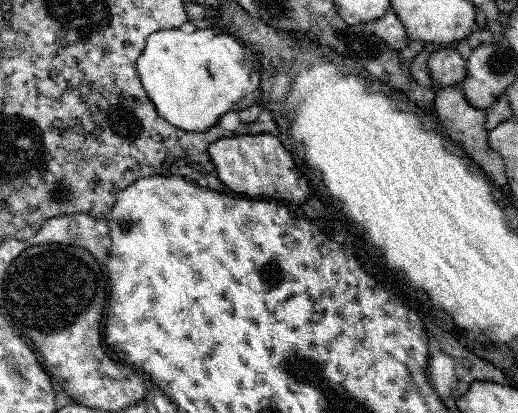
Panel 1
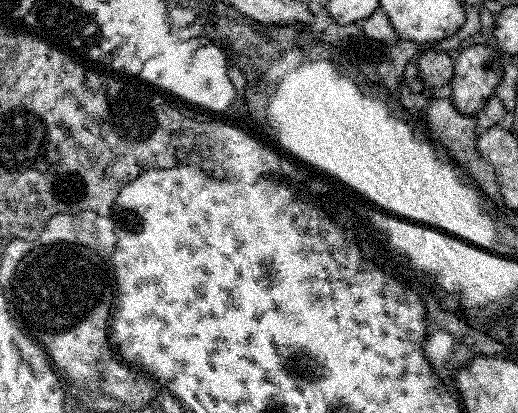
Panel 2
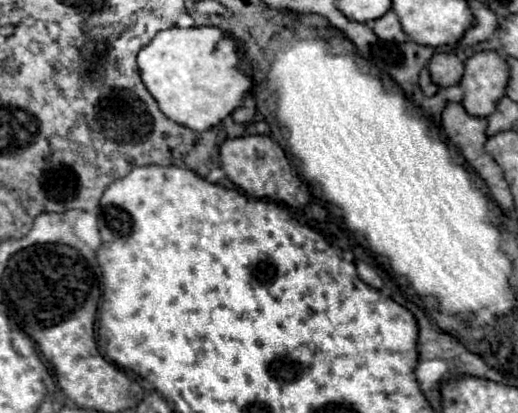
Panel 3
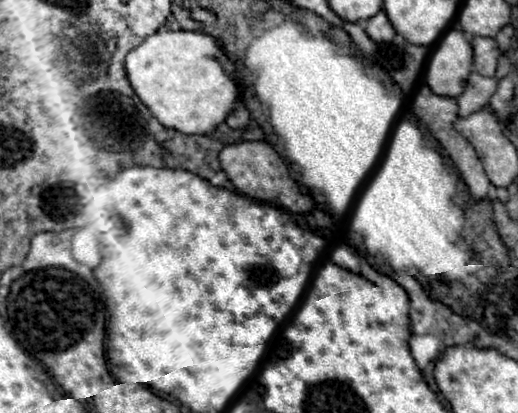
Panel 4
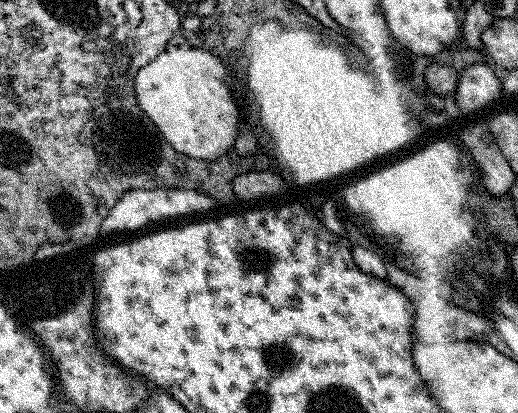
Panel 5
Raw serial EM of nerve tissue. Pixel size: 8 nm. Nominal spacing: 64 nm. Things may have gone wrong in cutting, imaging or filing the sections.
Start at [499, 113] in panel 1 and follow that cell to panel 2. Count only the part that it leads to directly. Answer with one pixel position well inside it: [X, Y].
[491, 116]

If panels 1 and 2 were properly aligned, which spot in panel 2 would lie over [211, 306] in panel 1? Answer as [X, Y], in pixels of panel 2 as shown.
[219, 303]

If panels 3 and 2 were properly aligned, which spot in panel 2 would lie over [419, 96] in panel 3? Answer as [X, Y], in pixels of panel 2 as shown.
[406, 96]

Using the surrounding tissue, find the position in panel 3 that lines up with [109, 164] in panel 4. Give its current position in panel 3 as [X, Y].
[117, 158]

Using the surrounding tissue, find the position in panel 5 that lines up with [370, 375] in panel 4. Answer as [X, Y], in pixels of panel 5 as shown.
[376, 387]

